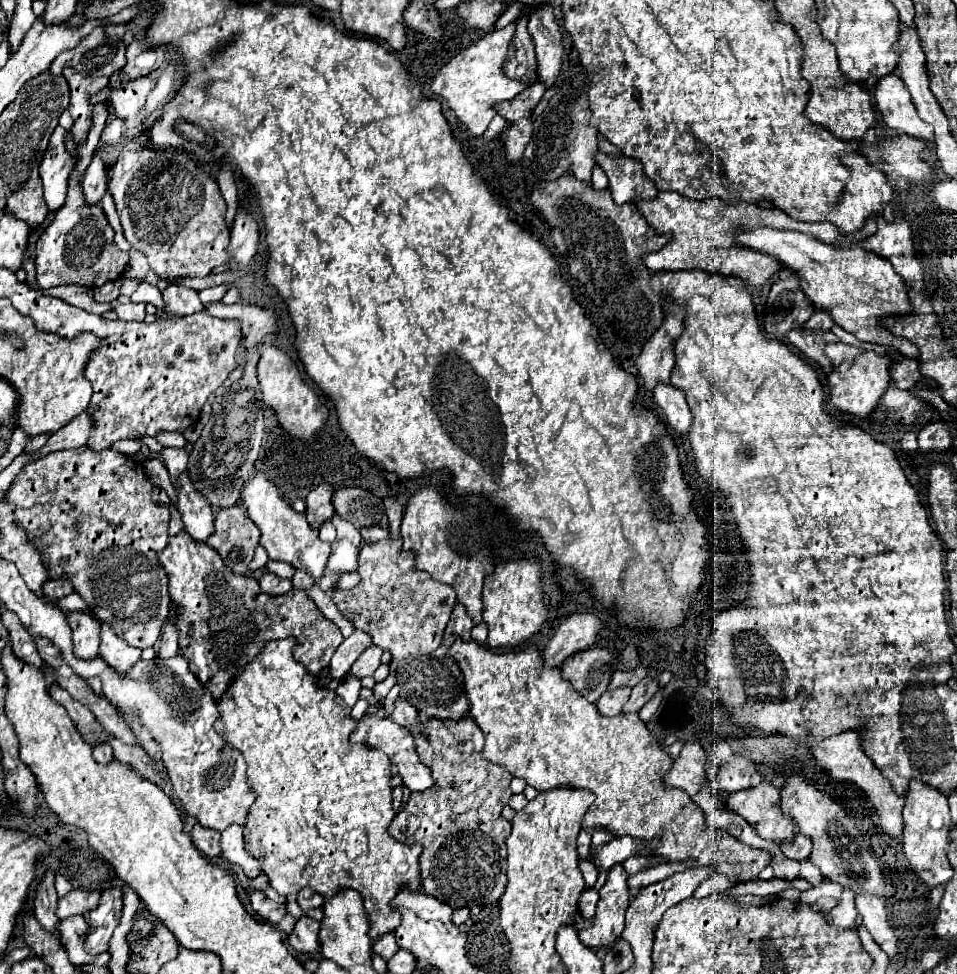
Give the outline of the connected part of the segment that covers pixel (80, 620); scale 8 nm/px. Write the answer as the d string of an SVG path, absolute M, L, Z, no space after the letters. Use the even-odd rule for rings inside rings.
M69 612L67 622L73 630L73 654L79 658L99 656L99 620L89 612Z

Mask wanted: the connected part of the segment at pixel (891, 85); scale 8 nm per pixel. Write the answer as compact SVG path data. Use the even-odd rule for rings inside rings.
M893 72L883 76L877 82L875 88L875 100L877 100L877 110L881 112L885 124L893 128L897 134L909 134L927 140L929 148L923 152L923 158L935 166L939 166L939 160L935 156L935 146L933 146L933 128L925 124L917 110L915 104L911 102L911 96L907 92L907 86L903 80Z

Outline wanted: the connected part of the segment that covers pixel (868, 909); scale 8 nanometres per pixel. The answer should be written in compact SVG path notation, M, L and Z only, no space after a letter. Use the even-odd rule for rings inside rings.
M857 894L855 906L863 916L863 926L869 930L873 940L881 946L881 950L893 958L897 954L897 938L887 924L885 916L885 900L877 894Z

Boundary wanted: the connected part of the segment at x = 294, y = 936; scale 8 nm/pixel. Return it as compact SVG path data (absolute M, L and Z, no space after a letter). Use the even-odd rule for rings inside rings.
M301 916L293 932L289 934L289 944L299 952L319 952L317 932L319 932L319 922L309 916Z

